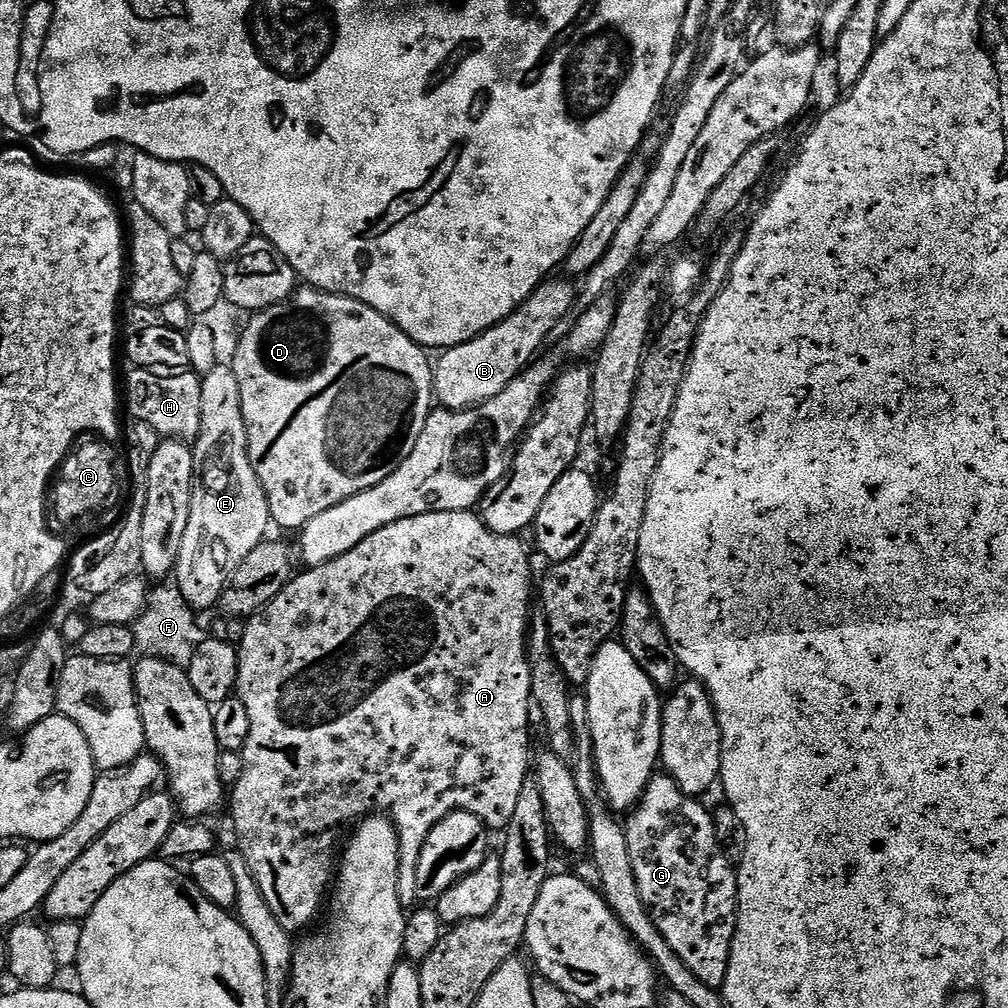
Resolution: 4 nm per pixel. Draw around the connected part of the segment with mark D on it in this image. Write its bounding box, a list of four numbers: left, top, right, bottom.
[230,286,434,530]

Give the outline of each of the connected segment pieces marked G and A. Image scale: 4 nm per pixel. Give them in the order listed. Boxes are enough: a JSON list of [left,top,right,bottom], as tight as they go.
[[626,774,737,990],[230,510,534,934]]

